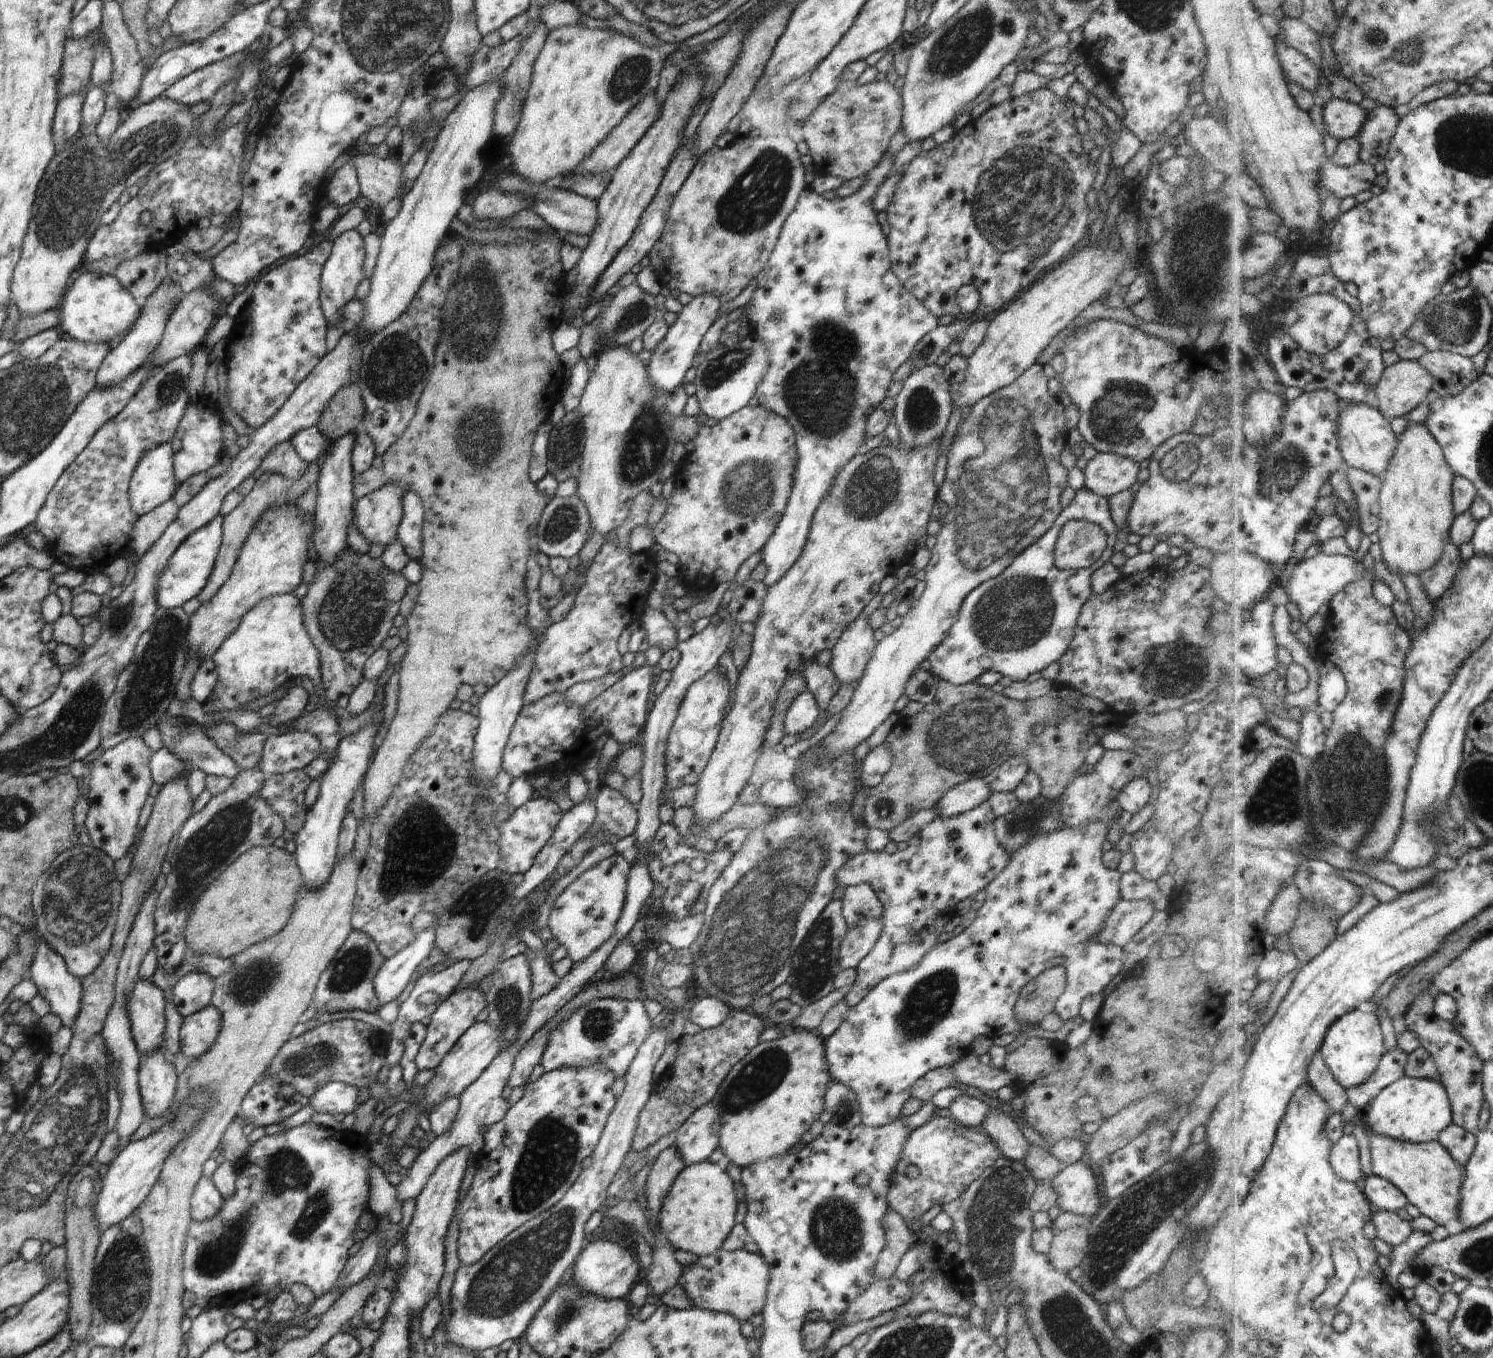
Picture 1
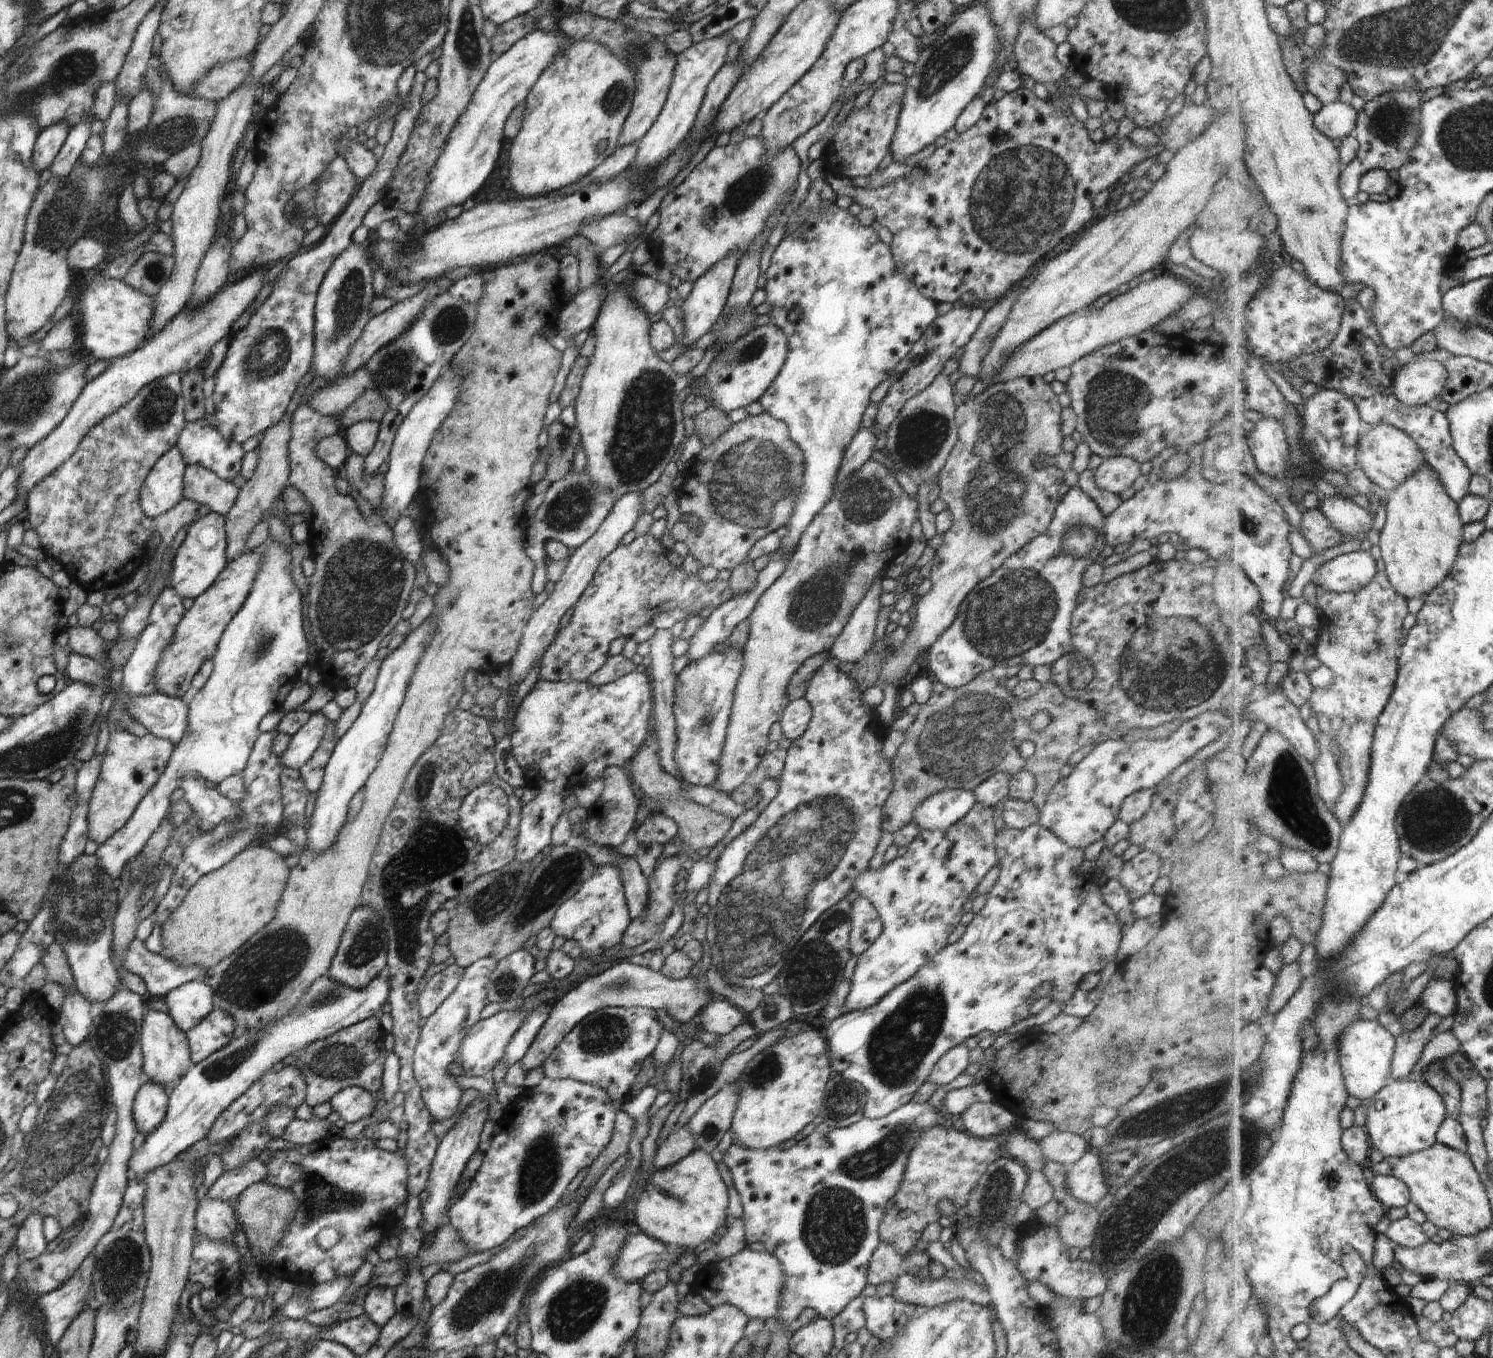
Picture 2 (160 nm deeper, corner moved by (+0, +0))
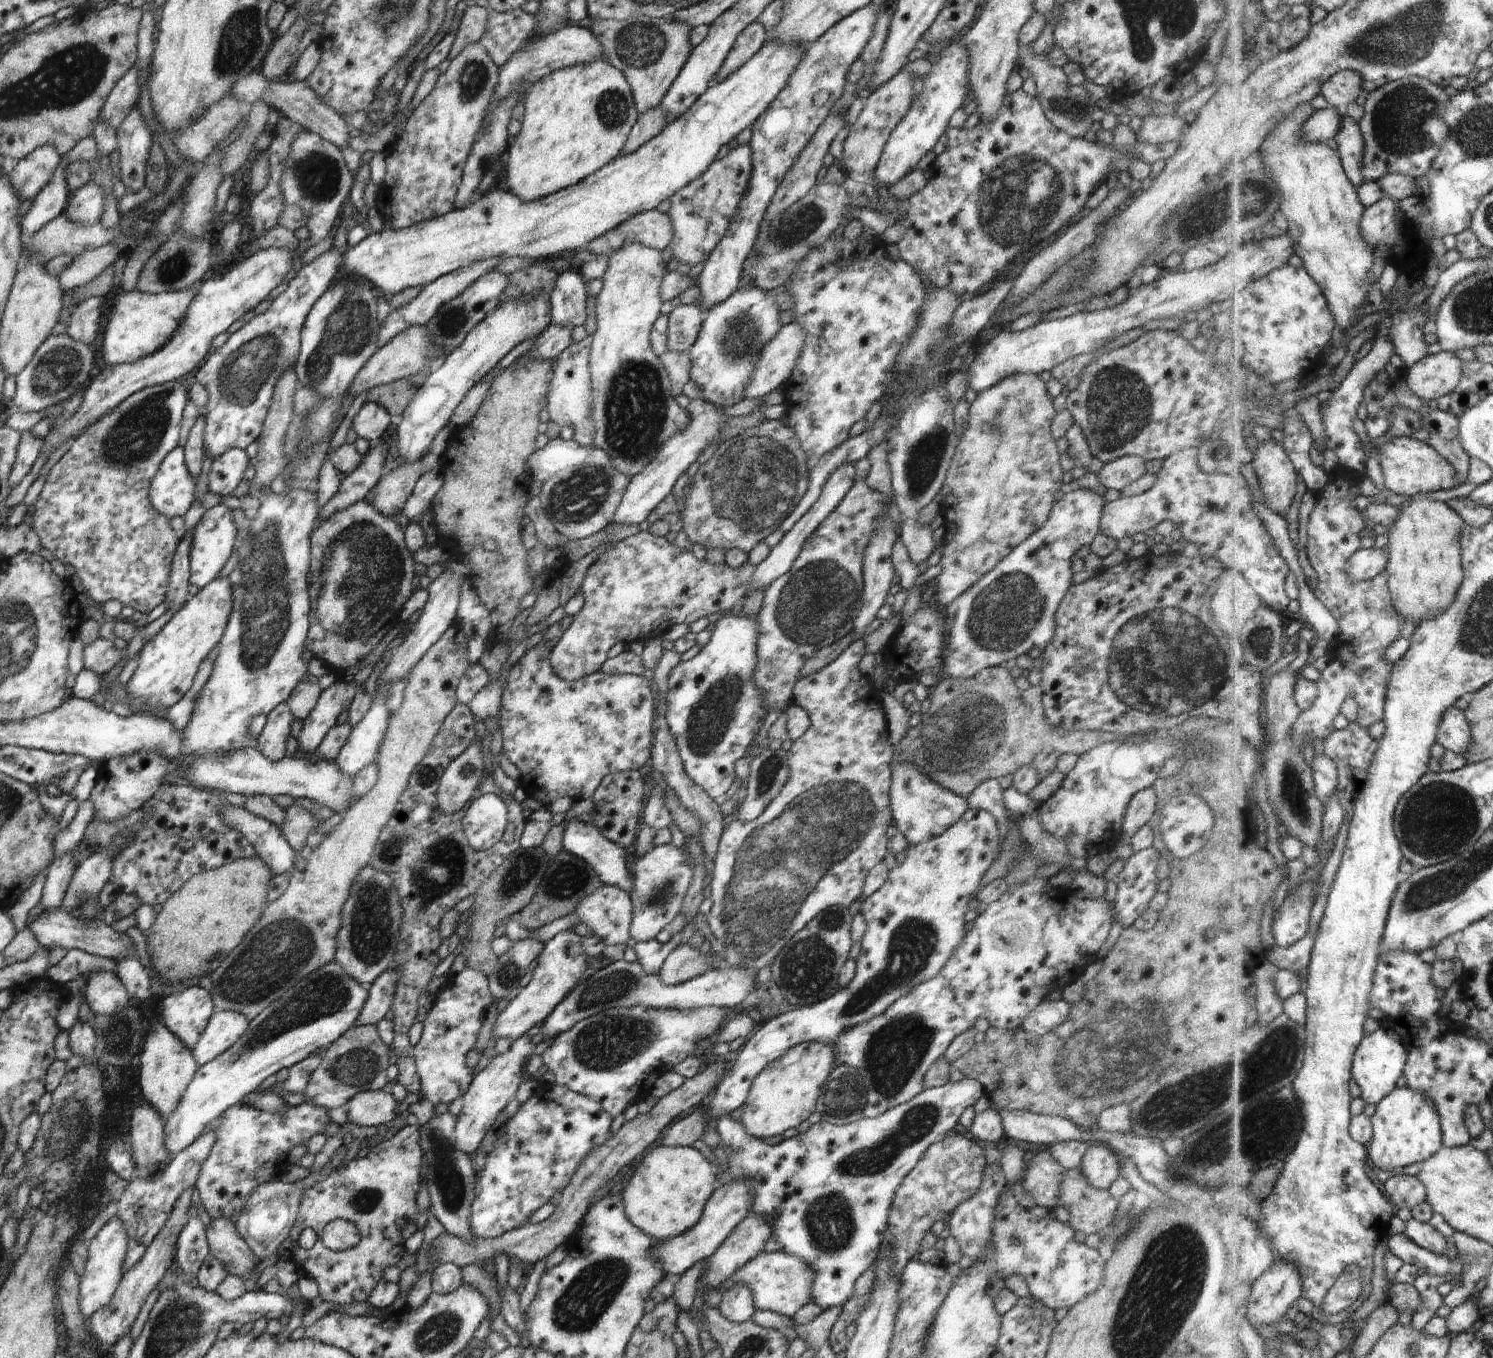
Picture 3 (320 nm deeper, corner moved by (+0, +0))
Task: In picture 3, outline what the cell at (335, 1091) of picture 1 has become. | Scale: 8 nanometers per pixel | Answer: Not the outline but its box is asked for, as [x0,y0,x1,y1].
[346,1091,399,1126]

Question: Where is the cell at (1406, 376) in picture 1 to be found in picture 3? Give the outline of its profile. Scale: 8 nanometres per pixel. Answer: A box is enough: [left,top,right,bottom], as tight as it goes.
[1405,350,1465,402]

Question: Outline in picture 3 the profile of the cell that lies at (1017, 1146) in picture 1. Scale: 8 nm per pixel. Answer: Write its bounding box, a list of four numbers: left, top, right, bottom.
[1022,1148,1067,1210]

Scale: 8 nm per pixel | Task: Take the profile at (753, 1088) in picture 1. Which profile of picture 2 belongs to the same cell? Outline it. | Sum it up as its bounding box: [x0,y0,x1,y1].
[730,1027,832,1150]

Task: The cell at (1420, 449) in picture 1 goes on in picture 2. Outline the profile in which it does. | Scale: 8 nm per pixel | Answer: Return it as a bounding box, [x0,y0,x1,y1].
[1379,463,1465,600]

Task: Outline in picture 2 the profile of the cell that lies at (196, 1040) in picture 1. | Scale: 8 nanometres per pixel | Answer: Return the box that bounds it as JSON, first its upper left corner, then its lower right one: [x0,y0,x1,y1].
[186,1010,234,1064]

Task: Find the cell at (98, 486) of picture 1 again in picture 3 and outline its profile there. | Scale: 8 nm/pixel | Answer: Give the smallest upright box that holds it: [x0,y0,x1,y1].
[33,381,188,614]

